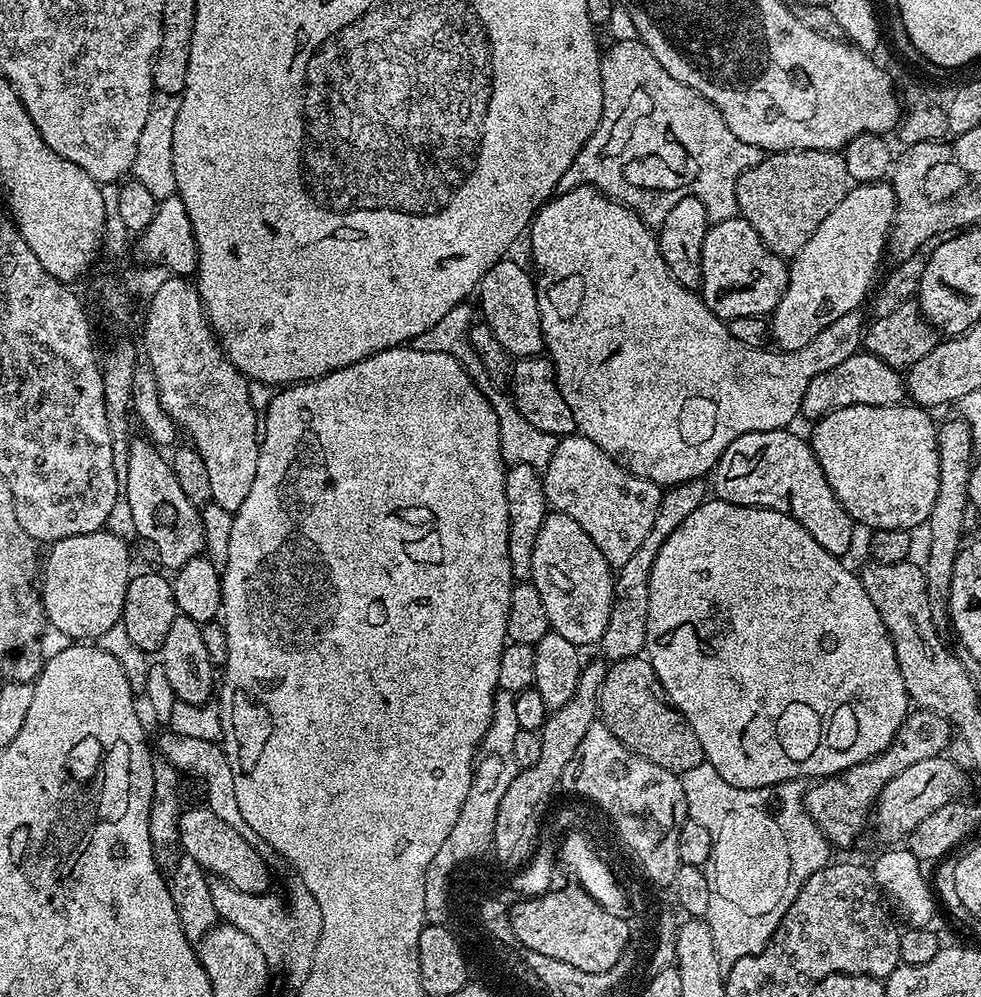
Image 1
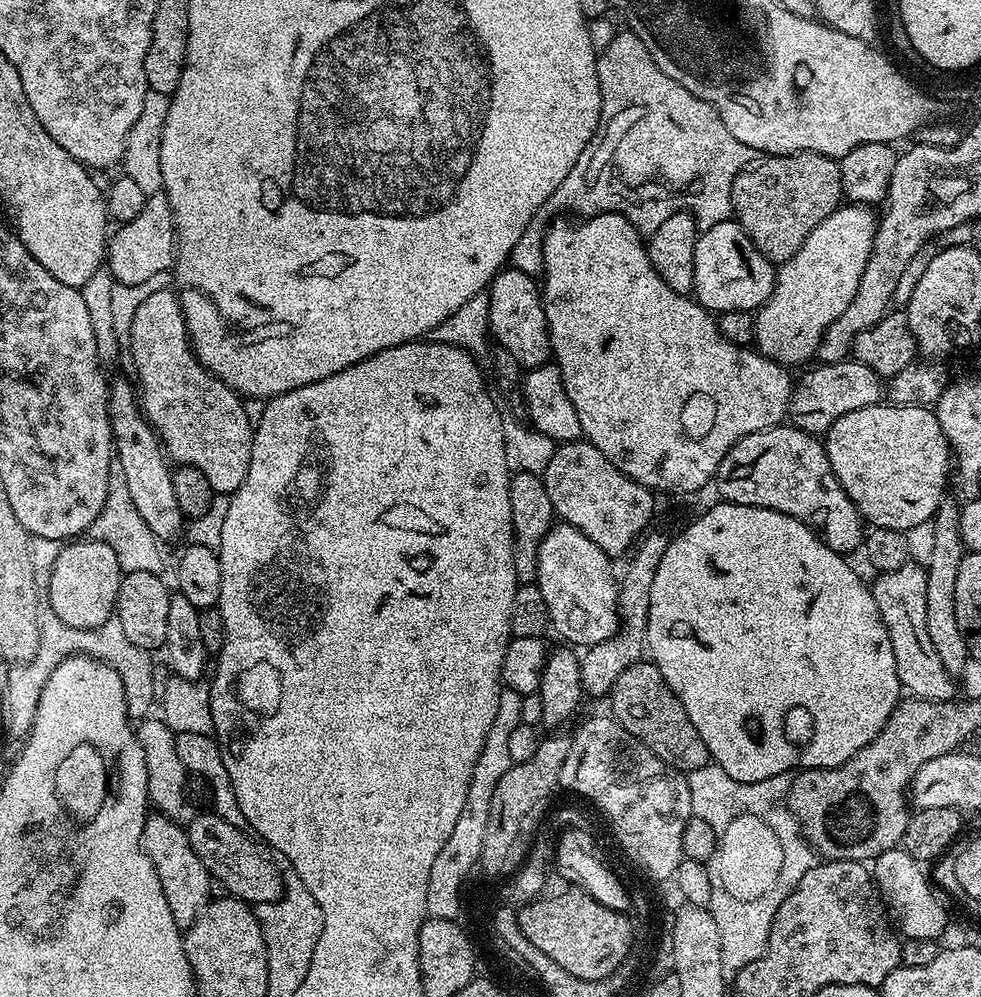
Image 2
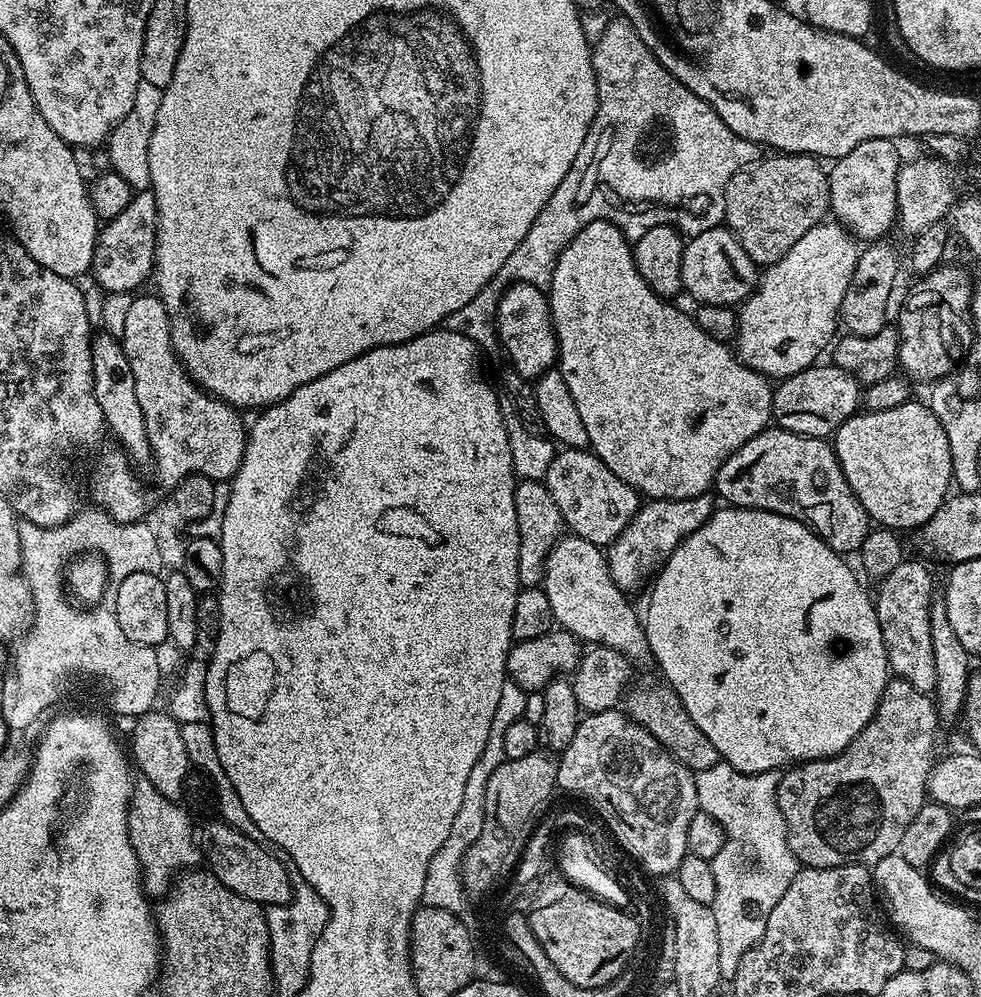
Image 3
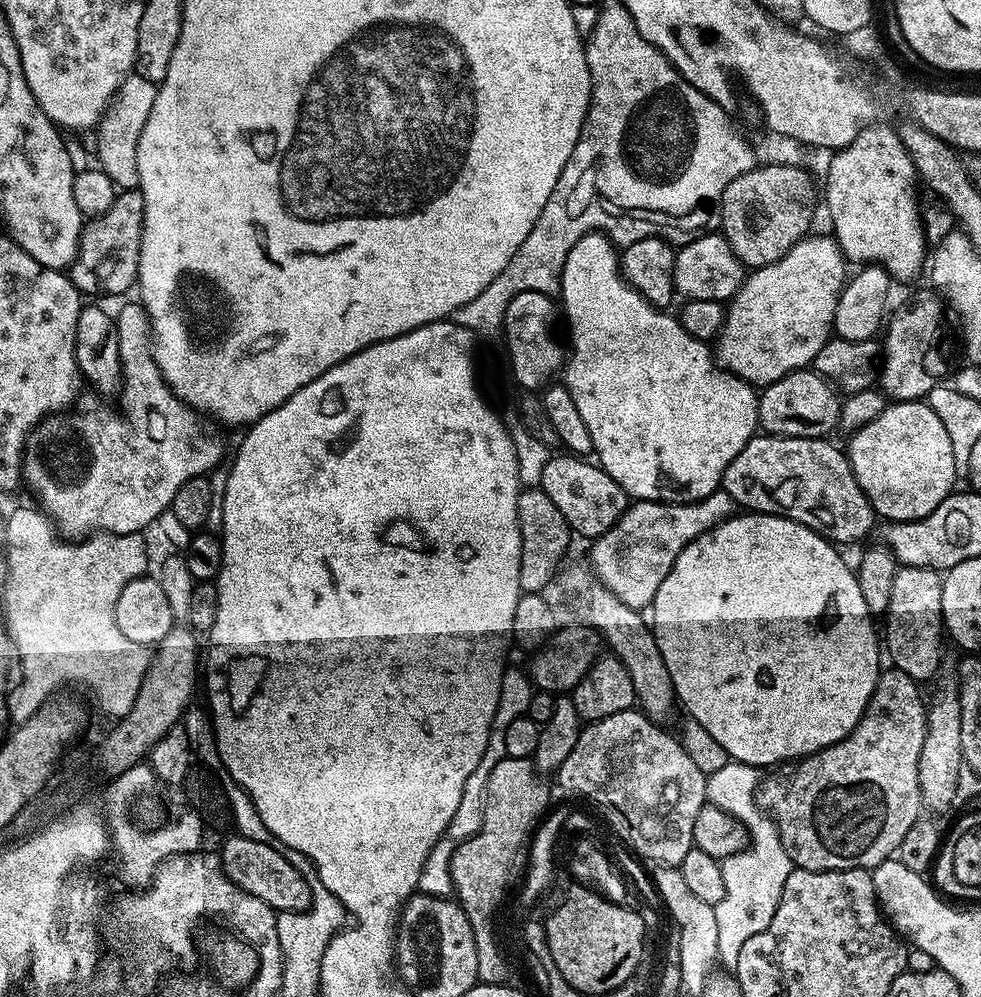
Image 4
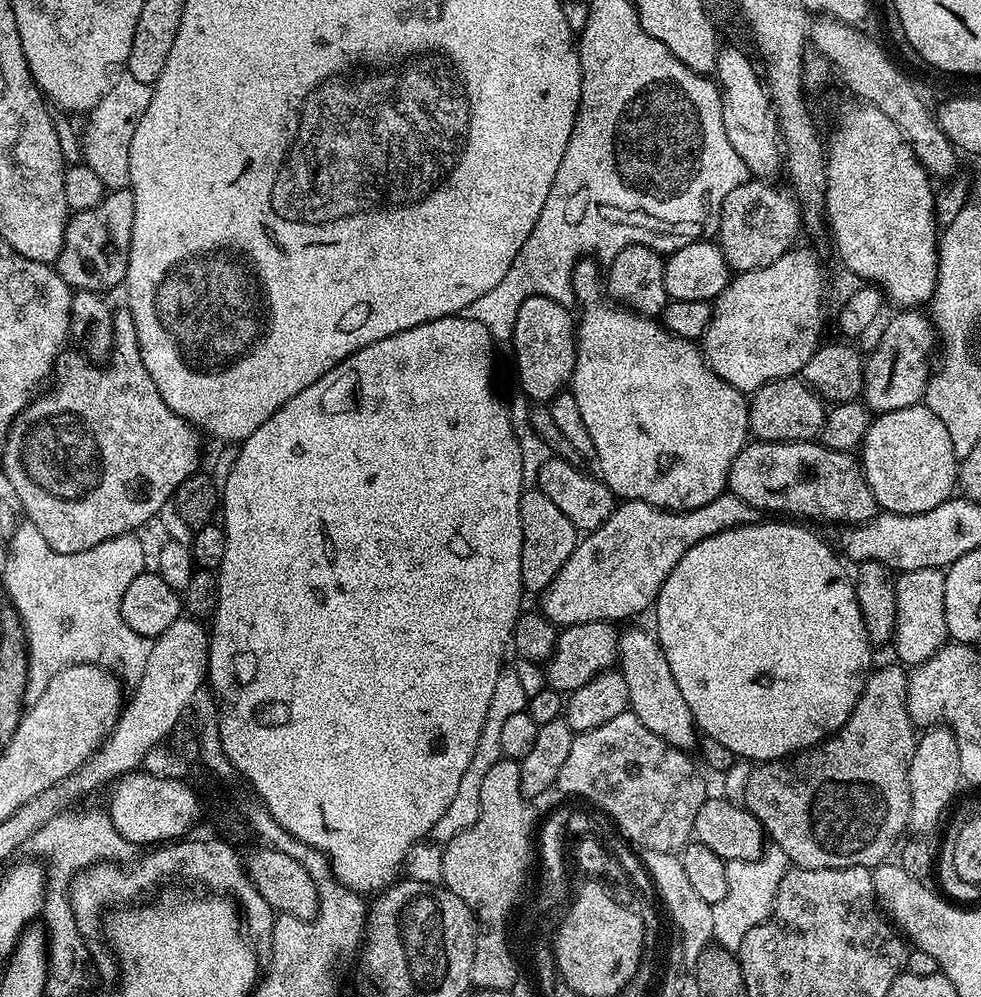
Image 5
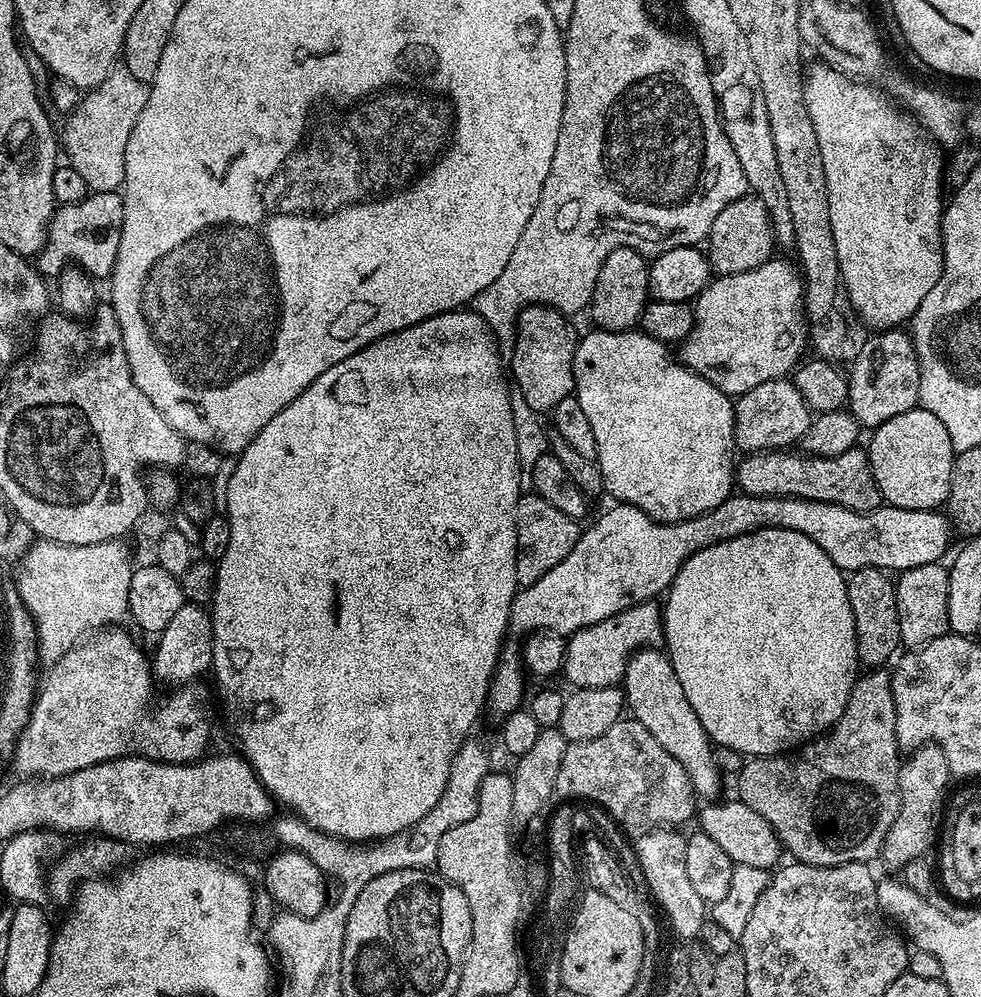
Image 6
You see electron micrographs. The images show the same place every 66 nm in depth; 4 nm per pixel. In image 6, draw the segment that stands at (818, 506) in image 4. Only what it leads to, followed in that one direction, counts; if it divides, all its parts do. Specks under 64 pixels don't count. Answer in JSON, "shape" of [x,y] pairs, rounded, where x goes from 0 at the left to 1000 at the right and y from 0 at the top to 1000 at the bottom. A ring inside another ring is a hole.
{"shape":[[[880,448],[867,449],[862,451],[862,455],[853,457],[830,457],[815,451],[788,451],[762,455],[757,460],[762,469],[751,468],[748,481],[759,497],[812,497],[862,508],[872,514],[889,514],[898,509],[897,492]]]}

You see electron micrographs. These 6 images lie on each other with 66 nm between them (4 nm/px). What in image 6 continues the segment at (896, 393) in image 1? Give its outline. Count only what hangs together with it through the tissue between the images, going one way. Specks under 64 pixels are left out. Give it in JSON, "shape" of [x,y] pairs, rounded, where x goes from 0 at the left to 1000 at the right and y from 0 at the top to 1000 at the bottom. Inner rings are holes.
{"shape":[[[803,379],[777,383],[777,387],[769,387],[769,391],[753,398],[749,406],[750,448],[758,455],[806,450],[810,441],[811,444],[819,442],[822,431],[830,420],[830,415],[822,407],[818,395],[813,395],[810,385]]]}

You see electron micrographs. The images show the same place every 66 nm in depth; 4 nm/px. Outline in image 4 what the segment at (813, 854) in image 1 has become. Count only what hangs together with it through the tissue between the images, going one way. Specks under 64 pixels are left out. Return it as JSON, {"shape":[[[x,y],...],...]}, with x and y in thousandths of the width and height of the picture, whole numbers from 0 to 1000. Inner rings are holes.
{"shape":[[[743,764],[736,772],[728,772],[728,776],[720,779],[722,784],[721,805],[740,812],[756,829],[762,834],[765,849],[752,857],[742,859],[735,866],[736,886],[740,889],[738,903],[729,907],[732,921],[732,963],[739,972],[749,972],[752,965],[752,953],[769,937],[777,937],[781,929],[785,929],[785,921],[789,921],[789,913],[793,913],[793,905],[797,901],[797,893],[801,889],[801,881],[805,881],[808,865],[797,849],[797,841],[793,841],[793,832],[789,824],[771,807],[771,790],[777,781],[776,771],[764,766]]]}

